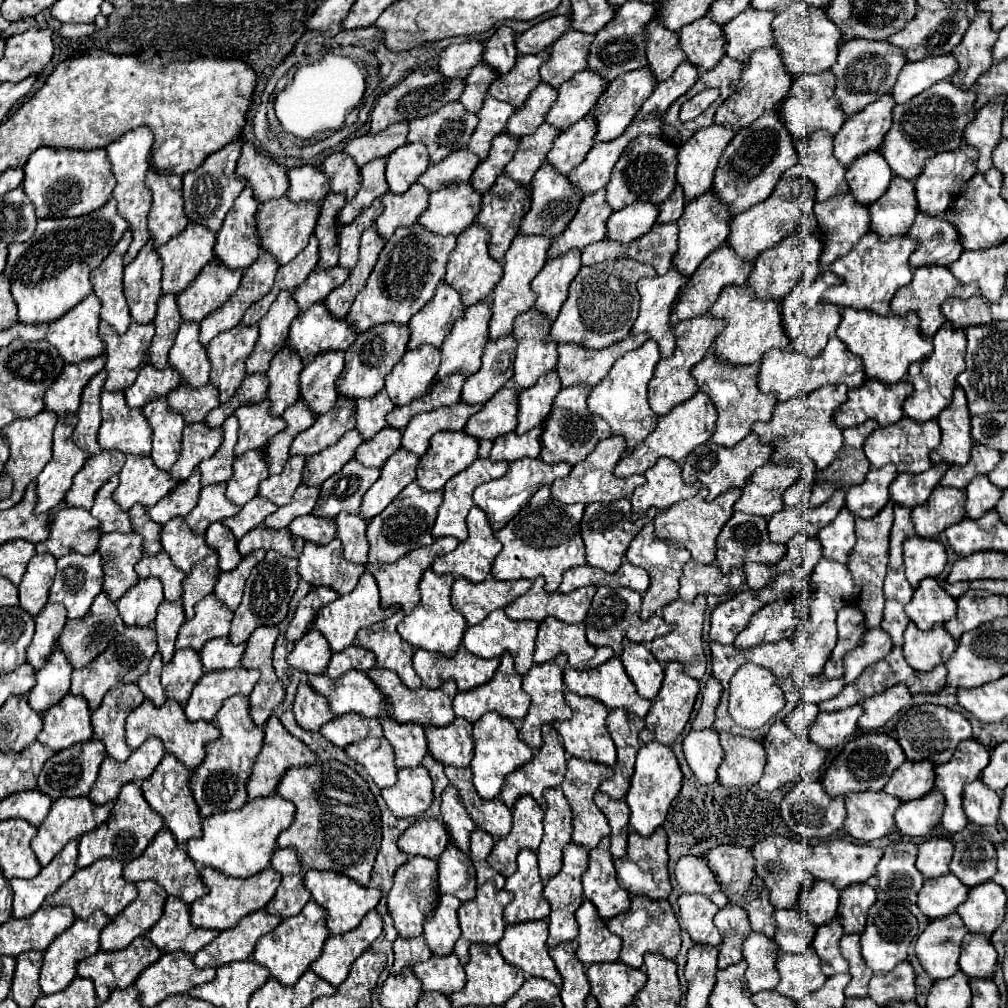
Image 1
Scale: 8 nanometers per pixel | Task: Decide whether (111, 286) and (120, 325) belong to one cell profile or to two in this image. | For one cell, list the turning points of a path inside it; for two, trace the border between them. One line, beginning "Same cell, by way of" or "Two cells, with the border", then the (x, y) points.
Same cell, by way of (110, 306)

